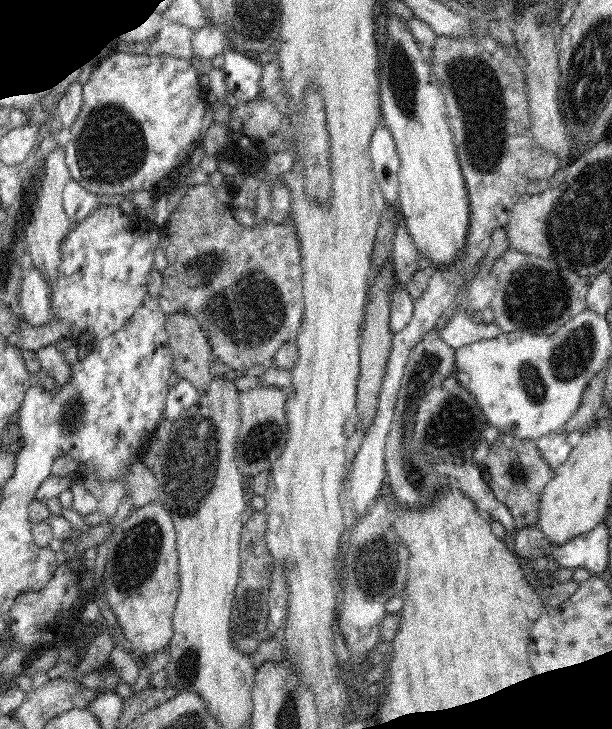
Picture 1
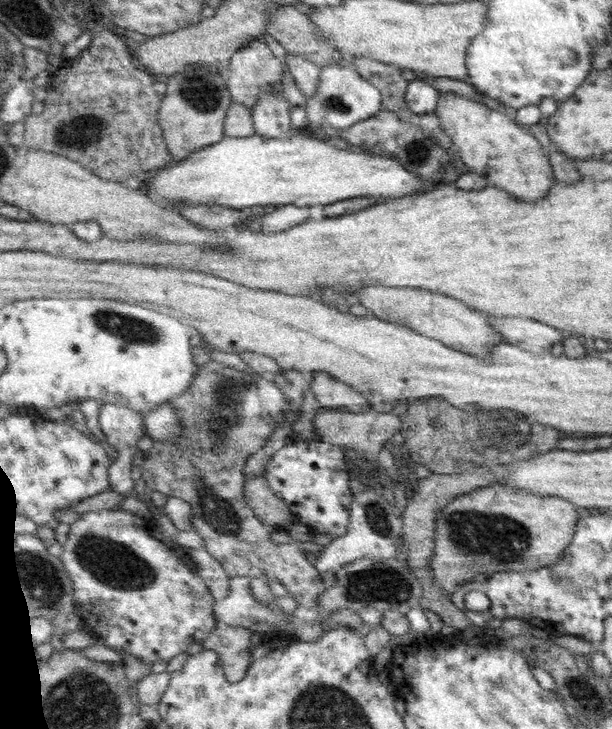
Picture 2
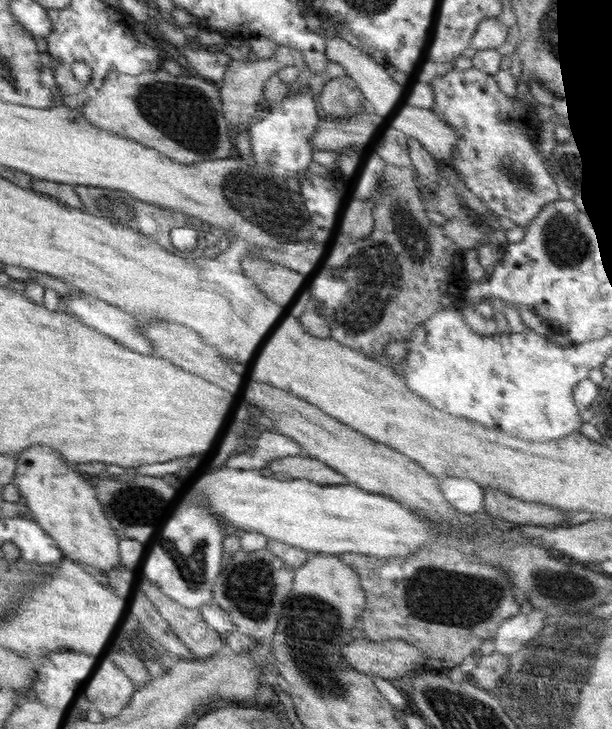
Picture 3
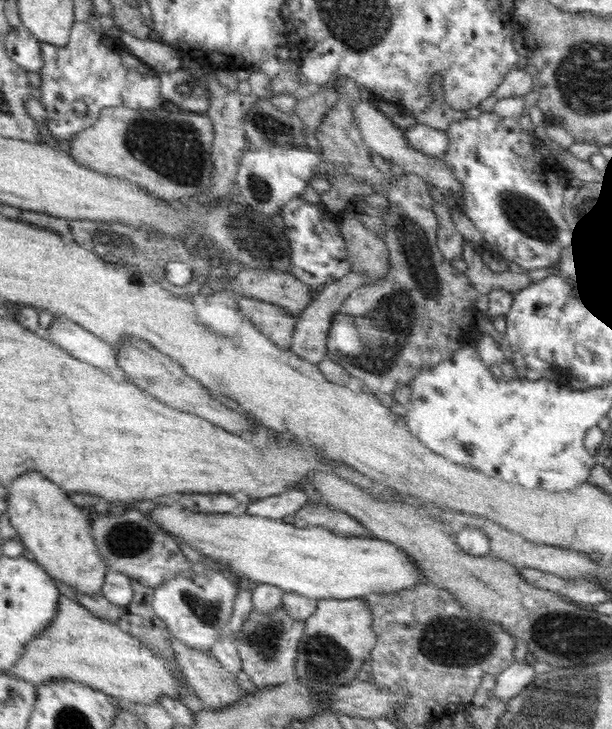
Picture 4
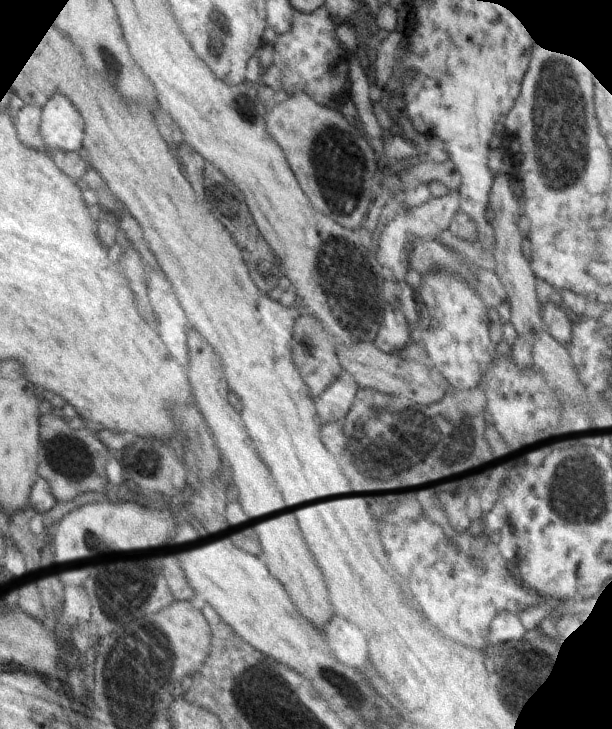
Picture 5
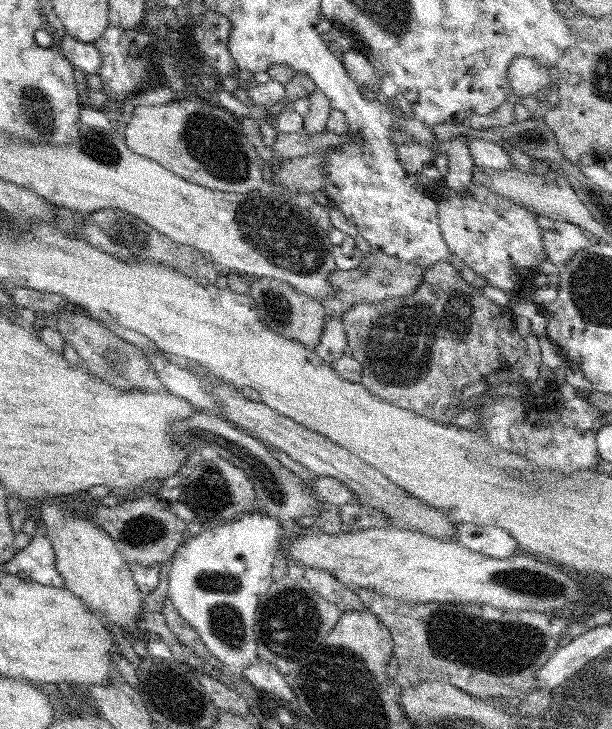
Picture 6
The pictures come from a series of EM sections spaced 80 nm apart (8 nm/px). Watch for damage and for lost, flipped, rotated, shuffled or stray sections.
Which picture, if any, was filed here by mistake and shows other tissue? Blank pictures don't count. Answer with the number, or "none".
none

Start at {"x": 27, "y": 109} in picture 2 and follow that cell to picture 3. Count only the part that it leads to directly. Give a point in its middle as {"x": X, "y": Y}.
{"x": 510, "y": 638}

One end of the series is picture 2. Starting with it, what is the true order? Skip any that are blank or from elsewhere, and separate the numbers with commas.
2, 4, 3, 5, 6, 1

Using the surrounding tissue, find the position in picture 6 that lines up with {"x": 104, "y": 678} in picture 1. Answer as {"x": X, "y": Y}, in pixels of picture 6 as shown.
{"x": 125, "y": 68}

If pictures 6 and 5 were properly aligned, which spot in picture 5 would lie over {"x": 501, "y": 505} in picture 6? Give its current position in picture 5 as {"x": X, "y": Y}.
{"x": 376, "y": 616}

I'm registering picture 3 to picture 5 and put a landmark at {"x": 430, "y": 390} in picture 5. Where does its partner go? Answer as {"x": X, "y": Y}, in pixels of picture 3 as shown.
{"x": 362, "y": 226}

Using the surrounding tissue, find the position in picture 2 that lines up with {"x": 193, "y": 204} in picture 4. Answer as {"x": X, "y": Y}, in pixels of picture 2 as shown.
{"x": 438, "y": 493}

